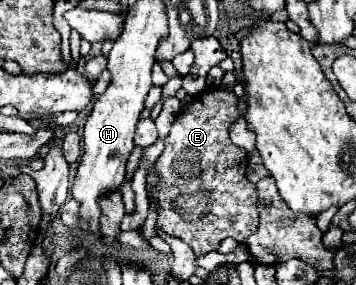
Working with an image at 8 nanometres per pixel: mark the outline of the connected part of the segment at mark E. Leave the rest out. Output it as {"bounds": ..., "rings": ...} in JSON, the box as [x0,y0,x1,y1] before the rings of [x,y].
{"bounds":[153,89,259,257],"rings":[[[209,89],[197,95],[183,113],[177,115],[169,137],[165,139],[165,151],[155,161],[155,169],[161,177],[155,187],[153,199],[159,205],[157,225],[171,237],[185,241],[197,257],[217,251],[221,241],[233,237],[239,243],[257,231],[259,211],[257,211],[257,191],[255,185],[245,177],[247,153],[235,147],[229,139],[229,125],[239,117],[237,113],[237,97],[233,91],[225,89]]]}

